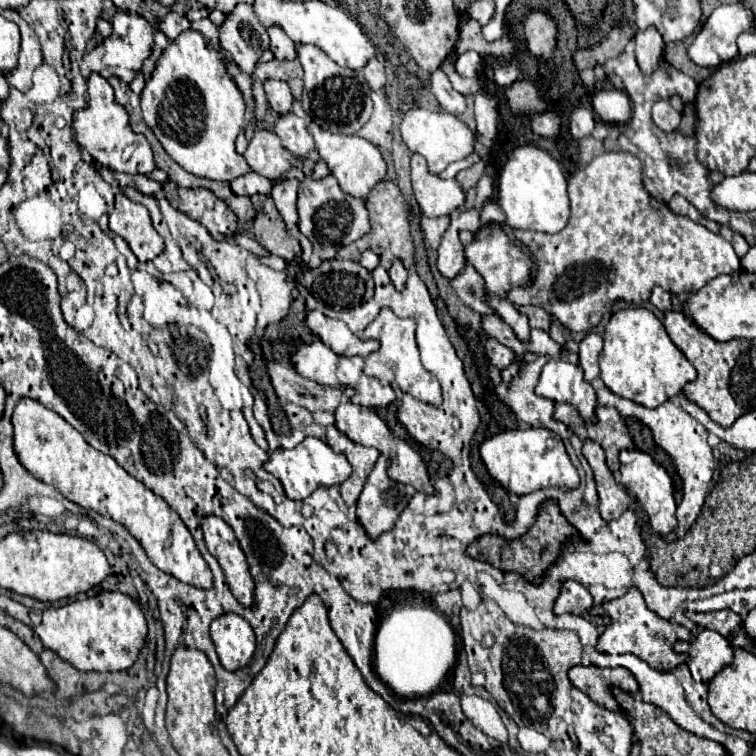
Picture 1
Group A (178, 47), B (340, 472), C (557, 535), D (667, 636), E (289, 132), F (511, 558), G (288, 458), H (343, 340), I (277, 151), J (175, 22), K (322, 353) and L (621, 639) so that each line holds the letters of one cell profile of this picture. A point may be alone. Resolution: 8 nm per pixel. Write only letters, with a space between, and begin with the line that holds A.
A
B G
C F
D L
E
H
I
J
K

